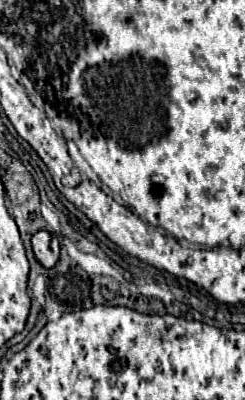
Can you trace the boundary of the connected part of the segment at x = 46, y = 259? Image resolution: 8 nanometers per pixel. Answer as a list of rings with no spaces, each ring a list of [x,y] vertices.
[[[40,230],[32,236],[32,248],[34,248],[34,256],[36,260],[44,266],[44,268],[54,268],[60,256],[60,240],[56,234]]]

